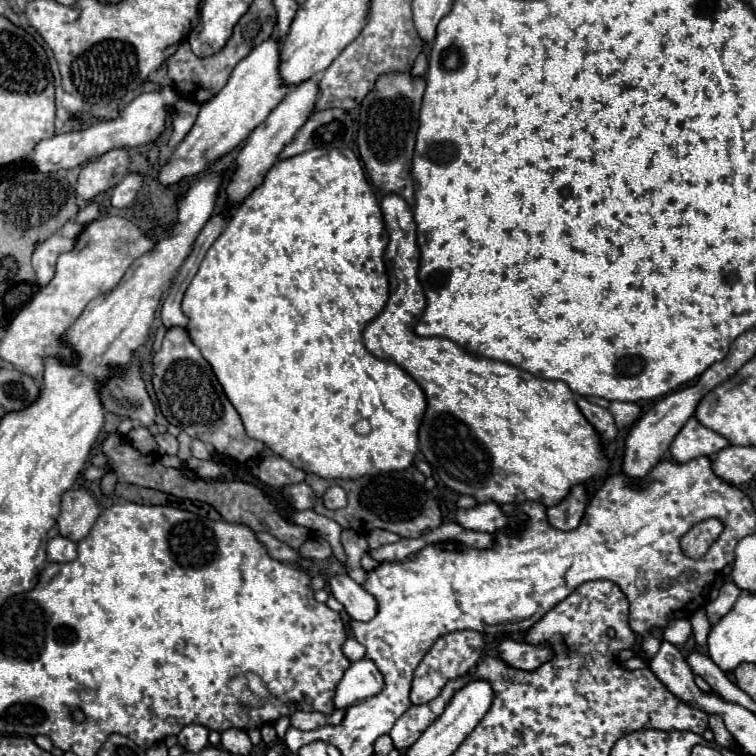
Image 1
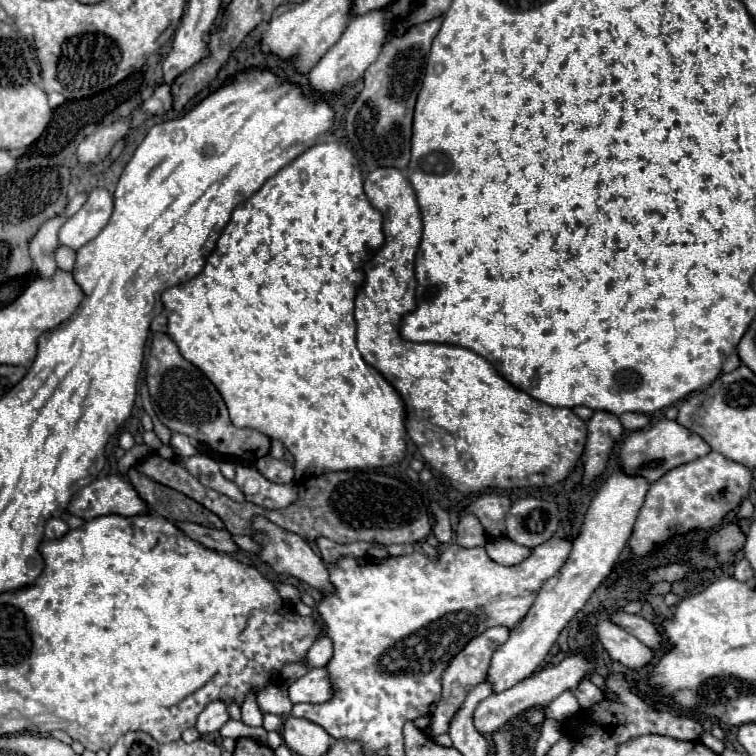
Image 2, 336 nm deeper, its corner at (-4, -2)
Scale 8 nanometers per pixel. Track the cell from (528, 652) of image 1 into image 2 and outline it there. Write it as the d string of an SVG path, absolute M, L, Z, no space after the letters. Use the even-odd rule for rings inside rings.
M583 678L579 682L579 686L575 688L575 698L579 700L581 708L587 710L591 704L595 704L595 702L599 702L603 698L603 692L589 678Z

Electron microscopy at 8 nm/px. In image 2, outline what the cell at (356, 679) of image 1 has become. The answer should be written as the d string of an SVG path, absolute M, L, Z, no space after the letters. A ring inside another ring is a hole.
M311 668L305 676L301 676L289 686L289 696L293 704L299 704L299 702L323 704L323 702L329 702L333 694L335 694L335 688L331 684L327 668Z

